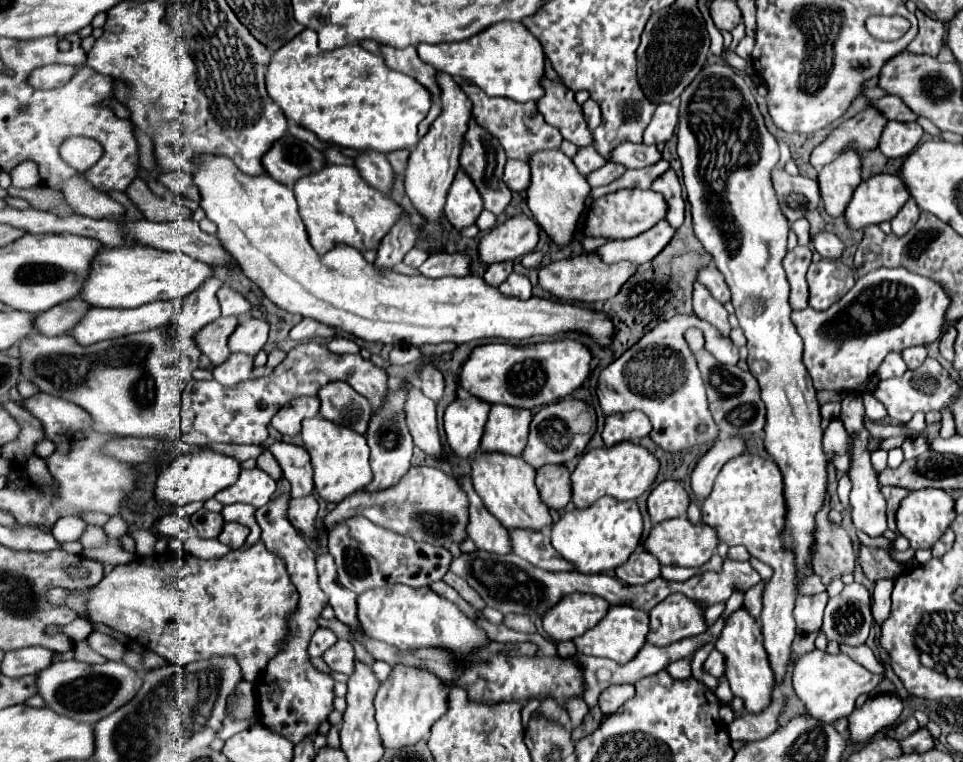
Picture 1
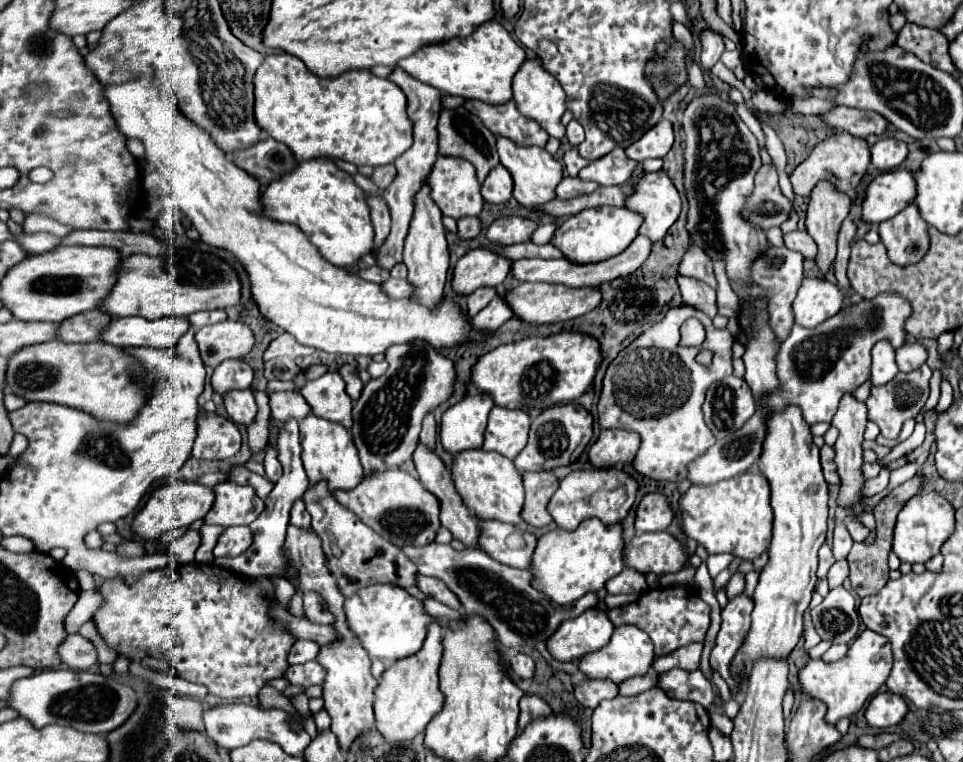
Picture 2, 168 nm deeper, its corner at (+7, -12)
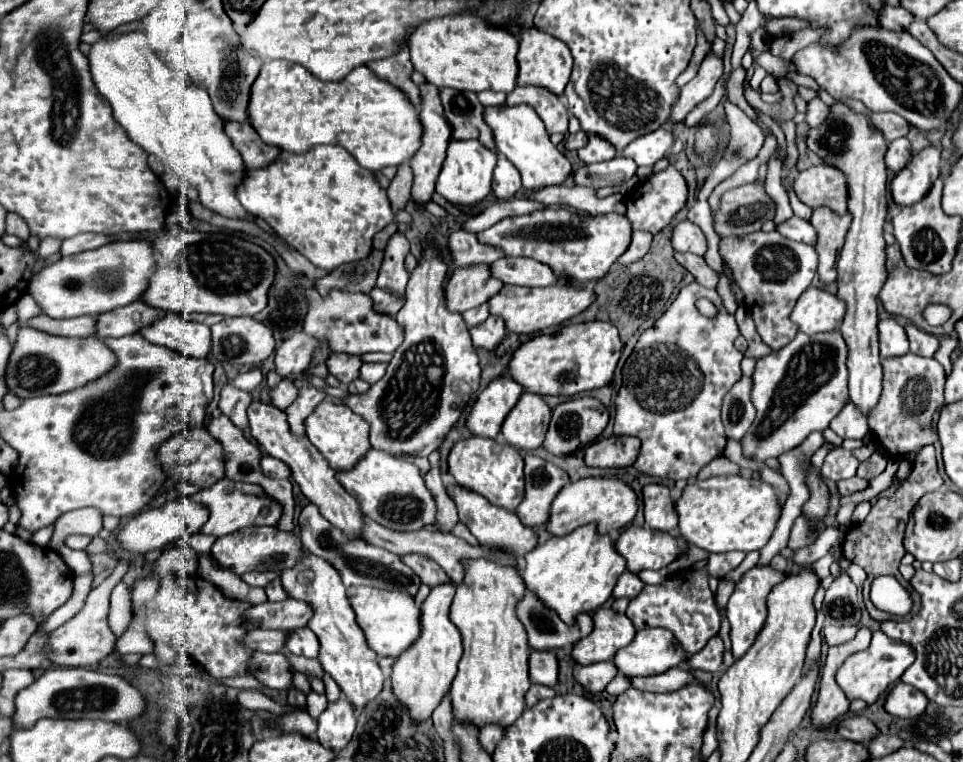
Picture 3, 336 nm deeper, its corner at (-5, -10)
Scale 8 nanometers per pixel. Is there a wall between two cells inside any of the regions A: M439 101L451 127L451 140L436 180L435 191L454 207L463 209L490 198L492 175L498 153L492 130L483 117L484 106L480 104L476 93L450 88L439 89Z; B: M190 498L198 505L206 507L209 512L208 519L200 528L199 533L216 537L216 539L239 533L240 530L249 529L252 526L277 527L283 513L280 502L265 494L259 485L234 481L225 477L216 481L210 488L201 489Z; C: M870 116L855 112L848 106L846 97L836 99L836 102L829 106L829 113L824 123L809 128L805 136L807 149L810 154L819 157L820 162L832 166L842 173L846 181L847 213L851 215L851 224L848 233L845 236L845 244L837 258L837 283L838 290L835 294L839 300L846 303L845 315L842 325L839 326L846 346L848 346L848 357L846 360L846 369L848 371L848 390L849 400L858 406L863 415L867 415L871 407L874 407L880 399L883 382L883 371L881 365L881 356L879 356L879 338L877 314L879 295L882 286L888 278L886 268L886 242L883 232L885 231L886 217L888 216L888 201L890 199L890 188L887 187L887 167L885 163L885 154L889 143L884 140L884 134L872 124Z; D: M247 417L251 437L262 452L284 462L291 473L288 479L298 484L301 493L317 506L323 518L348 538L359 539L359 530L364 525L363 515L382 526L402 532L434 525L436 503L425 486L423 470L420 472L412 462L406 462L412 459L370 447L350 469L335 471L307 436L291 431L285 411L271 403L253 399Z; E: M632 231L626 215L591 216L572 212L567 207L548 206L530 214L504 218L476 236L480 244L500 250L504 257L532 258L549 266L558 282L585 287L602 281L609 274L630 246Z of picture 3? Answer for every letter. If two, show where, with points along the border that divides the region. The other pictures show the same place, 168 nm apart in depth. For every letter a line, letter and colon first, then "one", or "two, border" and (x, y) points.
A: two, border (451, 139), (475, 138), (495, 151)
B: one
C: one
D: two, border (335, 471), (335, 479), (354, 498), (362, 515)
E: one

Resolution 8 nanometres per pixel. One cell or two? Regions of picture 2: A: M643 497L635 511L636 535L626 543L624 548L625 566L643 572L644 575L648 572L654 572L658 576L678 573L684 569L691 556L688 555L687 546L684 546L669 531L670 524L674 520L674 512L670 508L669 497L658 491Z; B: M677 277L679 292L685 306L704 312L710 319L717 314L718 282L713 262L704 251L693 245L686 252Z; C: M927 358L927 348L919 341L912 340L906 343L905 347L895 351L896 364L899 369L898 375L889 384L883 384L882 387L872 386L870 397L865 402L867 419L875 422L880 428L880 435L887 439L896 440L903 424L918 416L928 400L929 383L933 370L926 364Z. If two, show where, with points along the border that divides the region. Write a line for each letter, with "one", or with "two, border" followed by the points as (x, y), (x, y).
A: two, border (668, 530), (663, 529), (636, 534)
B: two, border (680, 275), (698, 279), (715, 291)
C: two, border (925, 363), (912, 371), (899, 371)

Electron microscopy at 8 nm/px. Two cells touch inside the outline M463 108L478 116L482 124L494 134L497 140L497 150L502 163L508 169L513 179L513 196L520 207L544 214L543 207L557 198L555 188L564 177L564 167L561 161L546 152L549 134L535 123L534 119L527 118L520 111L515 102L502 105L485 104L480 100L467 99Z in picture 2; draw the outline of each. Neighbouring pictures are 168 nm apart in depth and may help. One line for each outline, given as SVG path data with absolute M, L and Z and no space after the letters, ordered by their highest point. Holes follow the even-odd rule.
M467 99L463 108L478 116L482 124L495 137L504 137L512 140L518 147L537 147L545 149L549 134L535 123L534 119L527 118L520 111L515 102L502 105L485 104L480 100Z
M496 137L497 150L502 163L508 169L513 179L513 196L520 207L544 214L543 207L551 200L557 198L555 188L564 177L564 167L561 161L555 159L545 149L537 147L518 147L512 140L504 137Z

